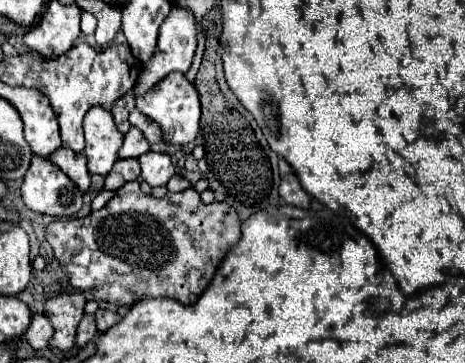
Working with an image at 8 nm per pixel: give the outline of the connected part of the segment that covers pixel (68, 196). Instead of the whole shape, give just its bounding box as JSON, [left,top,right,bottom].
[21,157,83,217]

